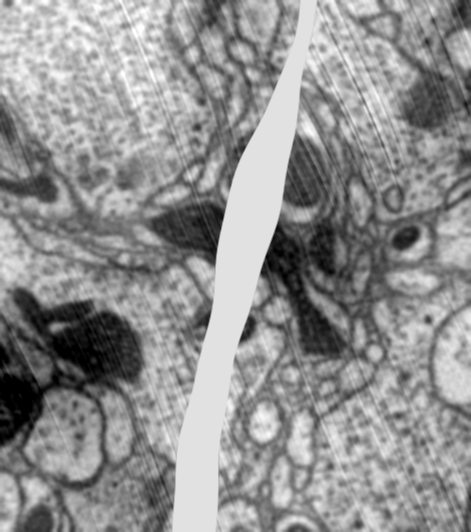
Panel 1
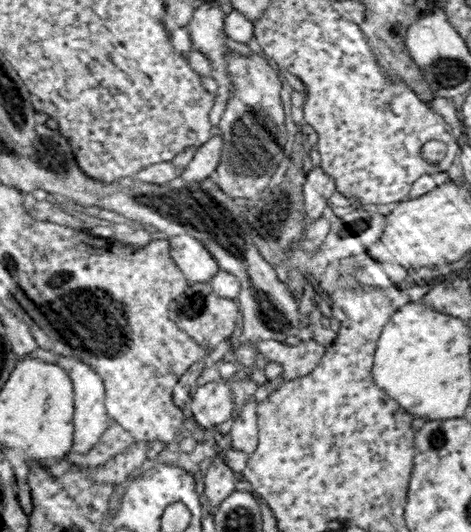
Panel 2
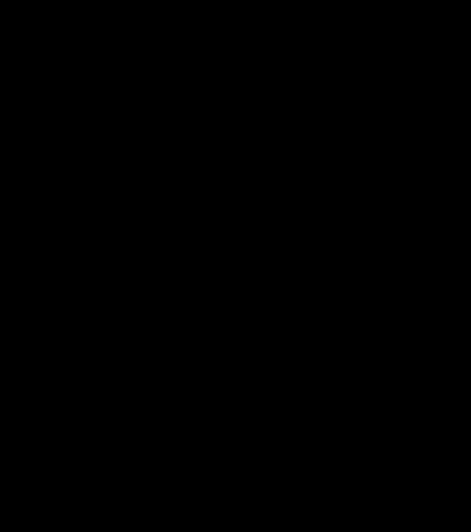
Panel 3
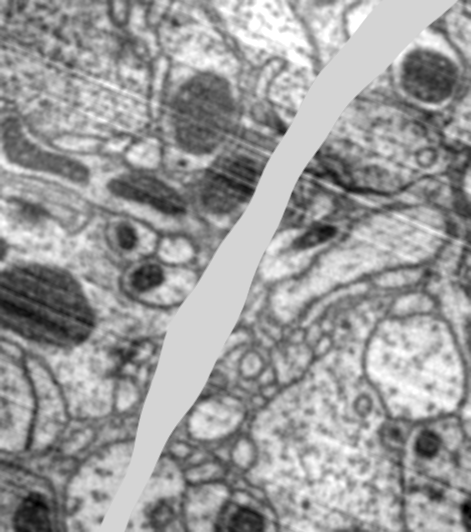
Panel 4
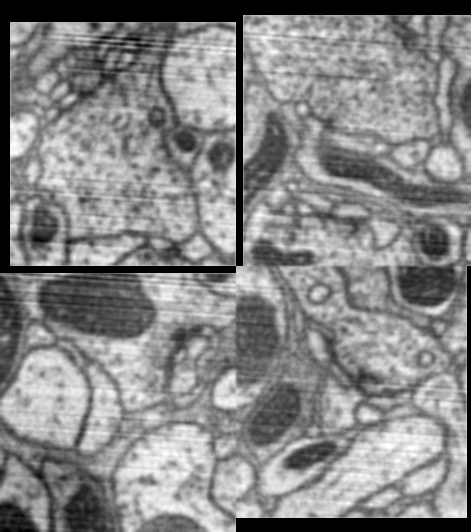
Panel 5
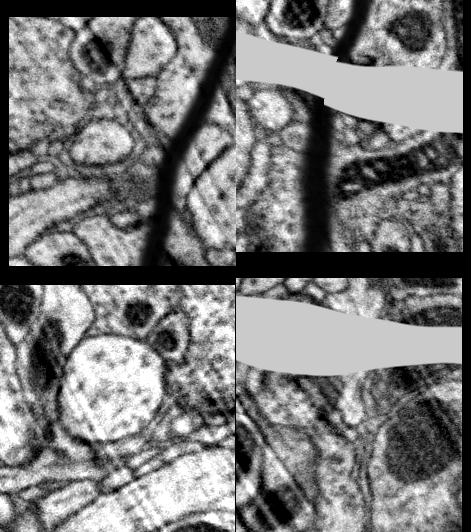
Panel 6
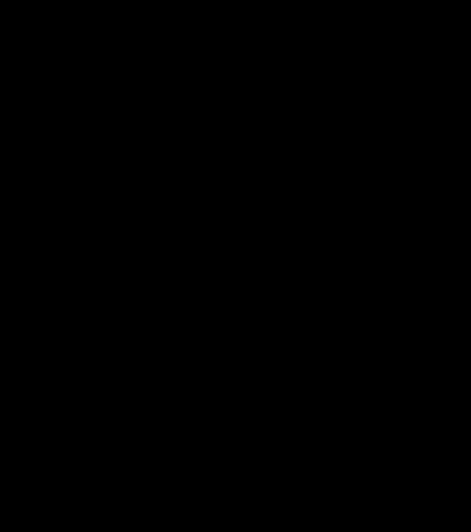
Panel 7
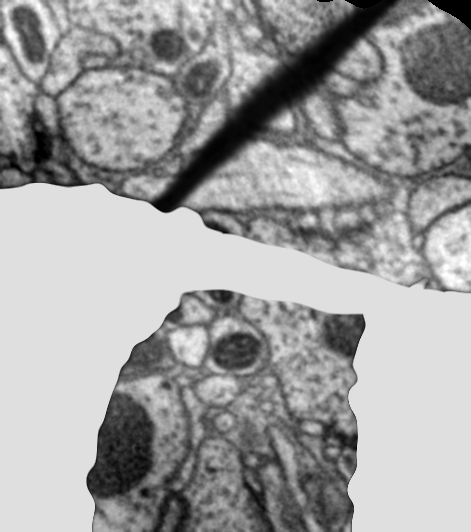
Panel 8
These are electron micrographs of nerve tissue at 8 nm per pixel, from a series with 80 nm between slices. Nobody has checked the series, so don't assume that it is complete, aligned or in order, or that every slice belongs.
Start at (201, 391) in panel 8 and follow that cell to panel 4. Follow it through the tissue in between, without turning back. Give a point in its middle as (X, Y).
(145, 155)

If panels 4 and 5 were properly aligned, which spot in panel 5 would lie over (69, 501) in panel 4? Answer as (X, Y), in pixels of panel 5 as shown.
(124, 487)

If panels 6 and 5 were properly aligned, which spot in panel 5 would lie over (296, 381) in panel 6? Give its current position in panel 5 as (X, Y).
(382, 367)

